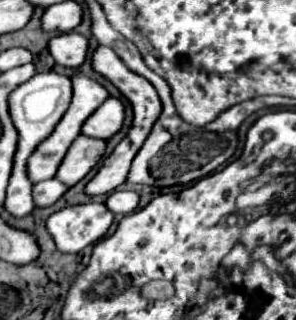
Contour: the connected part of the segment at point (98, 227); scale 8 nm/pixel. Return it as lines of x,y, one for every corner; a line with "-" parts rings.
86,202
54,212
46,228
60,252
80,252
98,242
110,228
114,214
102,202

